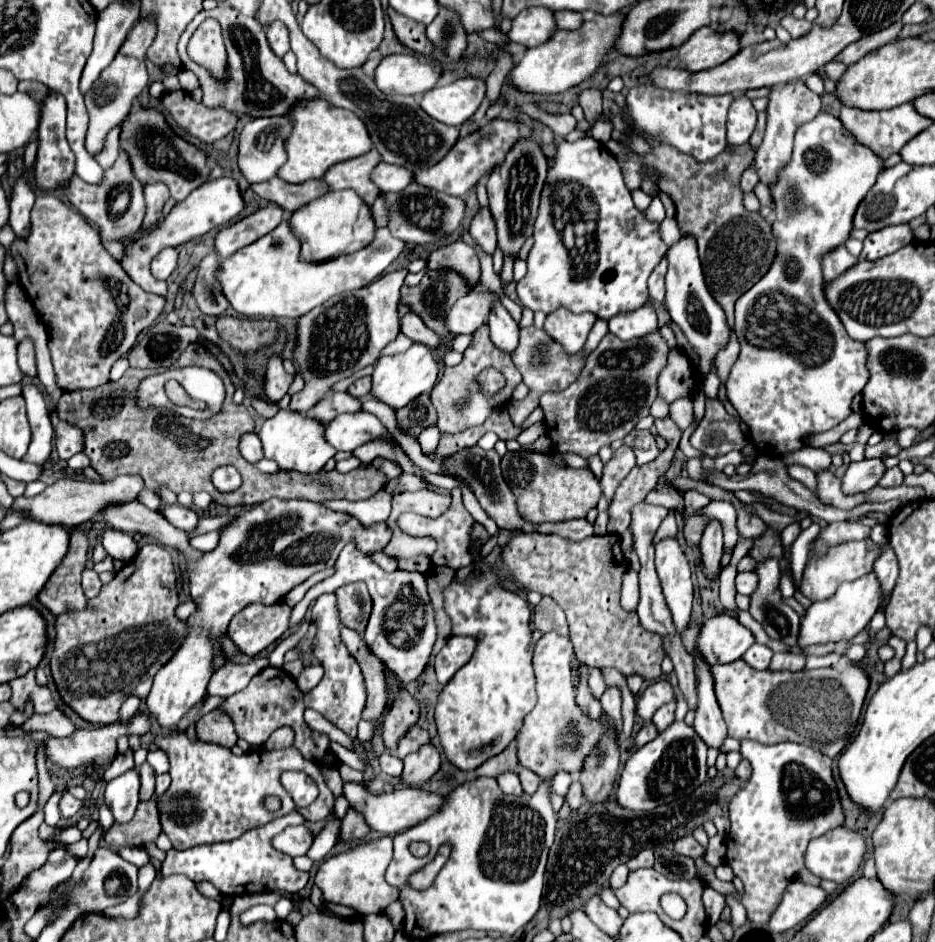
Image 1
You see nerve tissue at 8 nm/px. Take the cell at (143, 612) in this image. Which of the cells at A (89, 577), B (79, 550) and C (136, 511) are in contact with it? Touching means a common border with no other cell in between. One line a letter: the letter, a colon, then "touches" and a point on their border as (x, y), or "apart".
A: touches (96, 594)
B: touches (74, 610)
C: touches (163, 545)

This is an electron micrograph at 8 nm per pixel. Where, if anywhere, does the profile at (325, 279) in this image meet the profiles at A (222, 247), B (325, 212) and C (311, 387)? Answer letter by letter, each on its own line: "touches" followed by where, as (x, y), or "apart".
A: touches (253, 241)
B: touches (336, 256)
C: touches (343, 292)

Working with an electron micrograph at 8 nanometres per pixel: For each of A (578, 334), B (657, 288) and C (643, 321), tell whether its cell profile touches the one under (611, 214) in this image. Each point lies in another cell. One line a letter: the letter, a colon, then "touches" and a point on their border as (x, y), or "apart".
A: touches (573, 312)
B: touches (649, 275)
C: touches (628, 310)

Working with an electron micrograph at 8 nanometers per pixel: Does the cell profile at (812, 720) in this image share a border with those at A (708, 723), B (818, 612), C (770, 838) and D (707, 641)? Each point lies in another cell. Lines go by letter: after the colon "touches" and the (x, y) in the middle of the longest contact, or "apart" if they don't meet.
A: touches (718, 702)
B: apart
C: touches (793, 742)
D: touches (726, 663)

